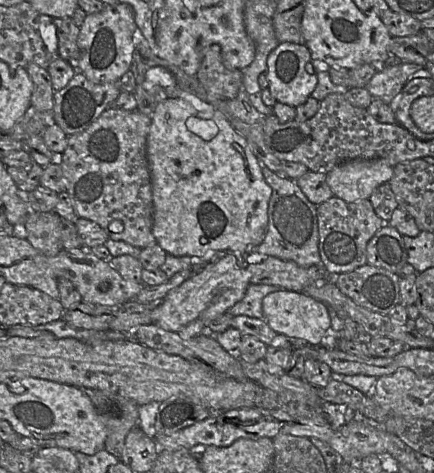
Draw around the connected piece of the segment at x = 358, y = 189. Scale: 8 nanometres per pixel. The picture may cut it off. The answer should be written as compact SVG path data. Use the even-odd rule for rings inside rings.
M385 159L351 160L335 166L326 174L326 182L334 197L346 202L369 200L372 192L381 184L389 183L393 176L393 167Z

